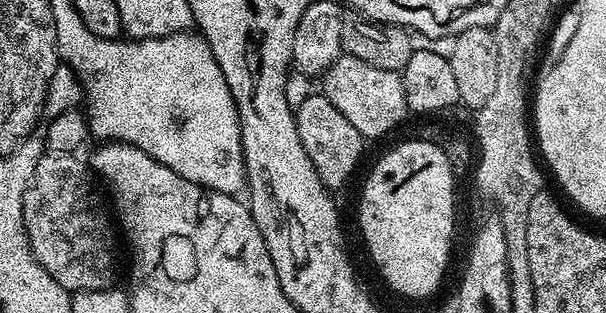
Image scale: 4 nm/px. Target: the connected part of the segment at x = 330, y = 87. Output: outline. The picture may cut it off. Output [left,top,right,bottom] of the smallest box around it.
[323,53,410,139]

